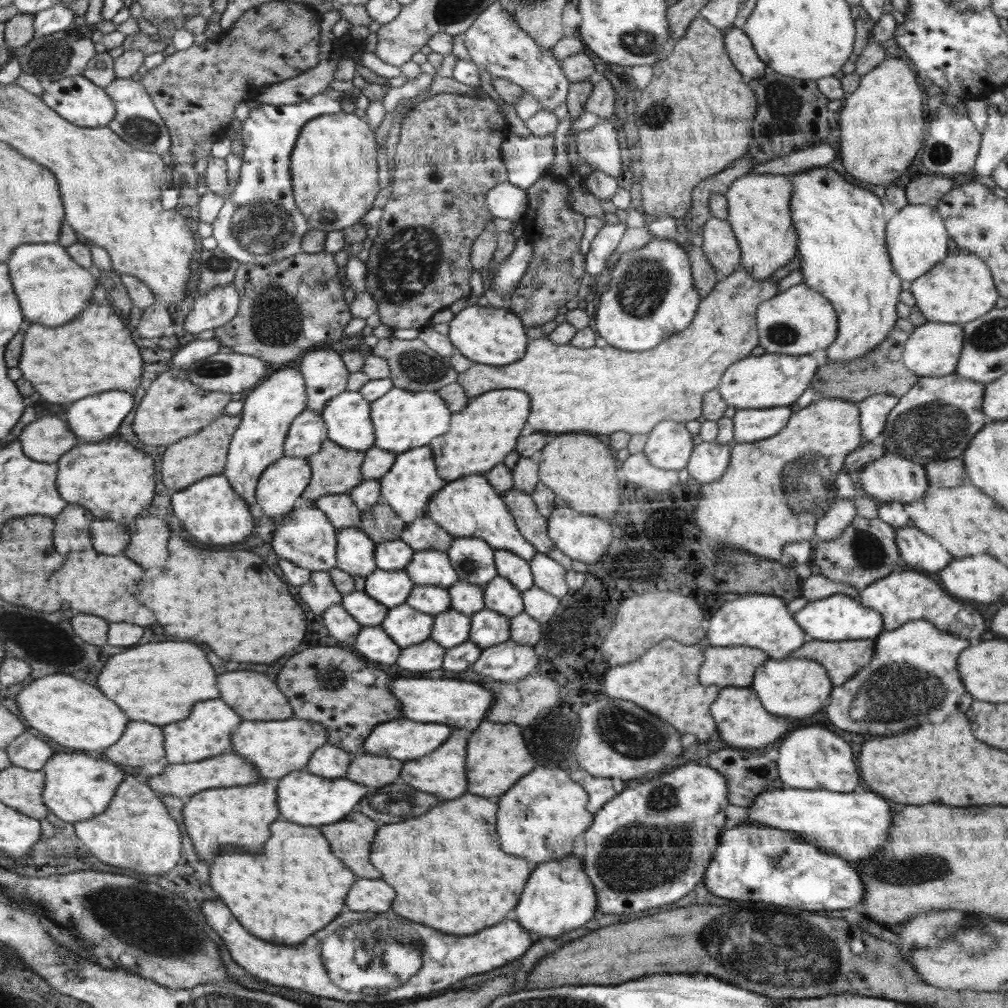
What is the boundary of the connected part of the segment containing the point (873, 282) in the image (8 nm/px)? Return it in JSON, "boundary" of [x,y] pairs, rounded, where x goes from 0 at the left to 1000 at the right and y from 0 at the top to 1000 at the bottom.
{"boundary":[[[823,163],[802,167],[783,175],[788,184],[786,213],[787,223],[794,233],[791,253],[795,259],[797,281],[818,293],[829,306],[833,316],[833,329],[826,341],[819,344],[819,353],[821,358],[829,360],[849,357],[870,346],[882,334],[892,316],[889,313],[889,304],[893,292],[893,274],[886,267],[882,248],[879,248],[881,242],[877,242],[880,224],[873,196],[863,188],[839,181],[824,168]]]}

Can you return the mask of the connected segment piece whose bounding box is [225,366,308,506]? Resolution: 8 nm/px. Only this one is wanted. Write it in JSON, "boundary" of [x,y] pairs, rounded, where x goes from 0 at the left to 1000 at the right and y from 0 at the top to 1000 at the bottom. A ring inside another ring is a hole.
{"boundary":[[[296,364],[273,365],[264,379],[245,390],[239,410],[240,423],[236,422],[236,431],[231,431],[232,442],[228,442],[228,462],[224,462],[223,471],[231,486],[249,502],[254,498],[254,478],[265,462],[282,453],[281,440],[288,422],[305,405],[306,388]]]}

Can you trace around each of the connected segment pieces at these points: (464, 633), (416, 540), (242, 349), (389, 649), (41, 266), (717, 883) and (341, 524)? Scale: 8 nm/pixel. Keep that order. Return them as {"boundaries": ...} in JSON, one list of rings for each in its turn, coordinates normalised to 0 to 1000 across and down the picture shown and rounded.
{"boundaries":[[[[446,603],[442,607],[433,610],[429,633],[445,644],[464,636],[464,629],[467,627],[468,612]]],[[[425,512],[404,518],[397,534],[412,547],[431,545],[441,548],[451,535]]],[[[299,249],[272,262],[238,261],[230,281],[237,292],[237,307],[222,323],[213,325],[213,334],[223,348],[252,352],[270,362],[284,361],[304,347],[327,345],[337,337],[339,327],[349,318],[348,306],[339,294],[335,264],[331,262],[329,251],[323,249],[313,252]]],[[[378,620],[359,622],[352,633],[351,643],[359,651],[381,659],[391,659],[398,651],[397,641]]],[[[57,240],[22,244],[16,248],[9,263],[28,322],[42,319],[44,323],[58,324],[72,318],[87,304],[95,284],[88,267],[78,262]]],[[[734,816],[720,823],[697,876],[714,891],[766,895],[806,905],[845,901],[857,891],[857,879],[847,856],[800,837],[786,825],[754,816]]],[[[331,490],[309,498],[309,501],[322,507],[331,522],[336,525],[358,522],[358,507],[346,490]]]]}

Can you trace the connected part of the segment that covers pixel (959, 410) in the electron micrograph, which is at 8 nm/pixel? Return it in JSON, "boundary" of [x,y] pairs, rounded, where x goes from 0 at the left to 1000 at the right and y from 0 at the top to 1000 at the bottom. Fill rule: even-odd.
{"boundary":[[[948,369],[937,374],[915,374],[901,390],[893,394],[886,410],[882,412],[878,427],[865,438],[868,441],[878,442],[879,450],[890,450],[916,461],[952,453],[960,446],[968,429],[978,421],[978,411],[975,409],[974,401],[976,388],[976,381],[953,375]]]}

